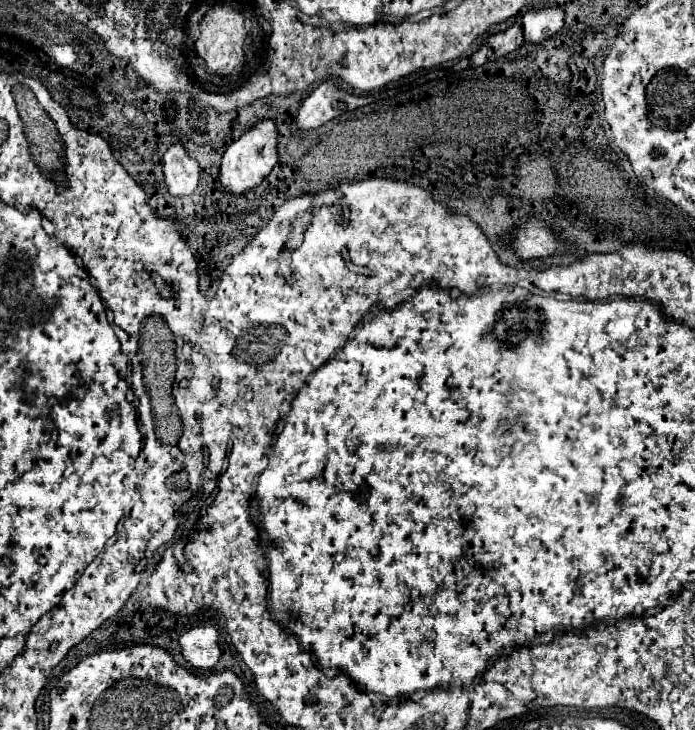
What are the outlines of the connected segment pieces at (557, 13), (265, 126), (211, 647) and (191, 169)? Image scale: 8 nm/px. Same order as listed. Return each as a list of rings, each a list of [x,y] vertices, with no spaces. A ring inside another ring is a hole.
[[[545,8],[545,10],[529,10],[523,20],[523,34],[527,42],[539,44],[555,34],[559,34],[565,26],[565,12],[561,8]]]
[[[263,120],[251,130],[247,130],[239,140],[235,140],[225,150],[223,160],[221,160],[221,174],[219,174],[221,188],[229,196],[241,196],[253,190],[255,186],[259,186],[269,176],[275,164],[277,164],[277,130],[275,130],[273,120]]]
[[[205,620],[197,628],[187,630],[179,638],[181,654],[195,670],[213,670],[219,662],[221,650],[217,646],[219,634],[213,622]]]
[[[173,144],[165,152],[163,172],[165,172],[165,184],[167,184],[171,196],[183,198],[197,190],[201,168],[193,158],[187,156],[187,152],[181,144]]]

